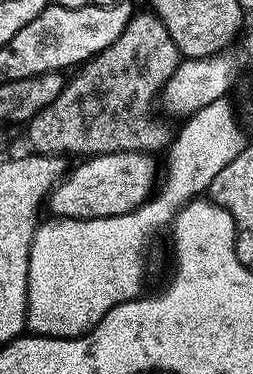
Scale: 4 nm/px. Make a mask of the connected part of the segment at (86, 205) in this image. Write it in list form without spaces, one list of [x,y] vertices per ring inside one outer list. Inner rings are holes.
[[[119,151],[118,153],[110,153],[109,155],[94,155],[88,158],[85,158],[83,161],[77,162],[80,163],[76,168],[69,170],[65,174],[64,178],[56,184],[56,188],[52,190],[52,194],[48,196],[46,200],[47,210],[52,210],[51,214],[58,219],[97,219],[98,217],[118,217],[122,213],[130,213],[134,209],[138,209],[143,203],[148,202],[152,198],[154,192],[158,187],[158,171],[156,175],[156,163],[151,154],[142,152],[142,151]]]

